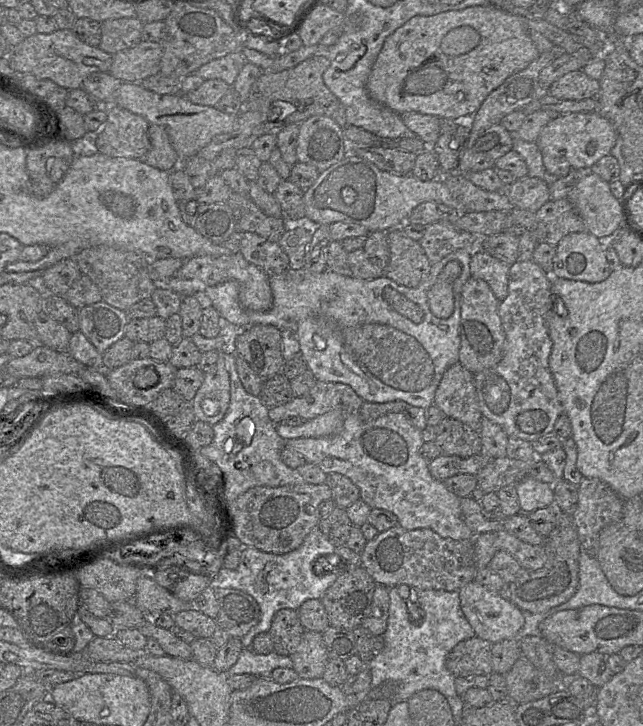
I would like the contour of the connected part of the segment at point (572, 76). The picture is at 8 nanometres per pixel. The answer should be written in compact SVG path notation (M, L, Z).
M575 70L563 75L548 89L548 93L552 96L565 100L597 98L599 91L599 81L590 78L583 70Z

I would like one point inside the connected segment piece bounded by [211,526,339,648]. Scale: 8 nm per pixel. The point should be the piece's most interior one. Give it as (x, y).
(276, 581)

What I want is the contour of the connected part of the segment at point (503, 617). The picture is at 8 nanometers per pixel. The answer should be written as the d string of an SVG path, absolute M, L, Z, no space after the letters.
M473 580L462 586L458 592L461 609L477 637L491 644L519 637L524 625L522 611L510 600L503 599L498 591L490 590Z

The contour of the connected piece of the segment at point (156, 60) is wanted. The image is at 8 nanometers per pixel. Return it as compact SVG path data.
M141 40L135 46L112 55L109 73L122 82L140 83L145 78L160 73L162 56L161 43Z

